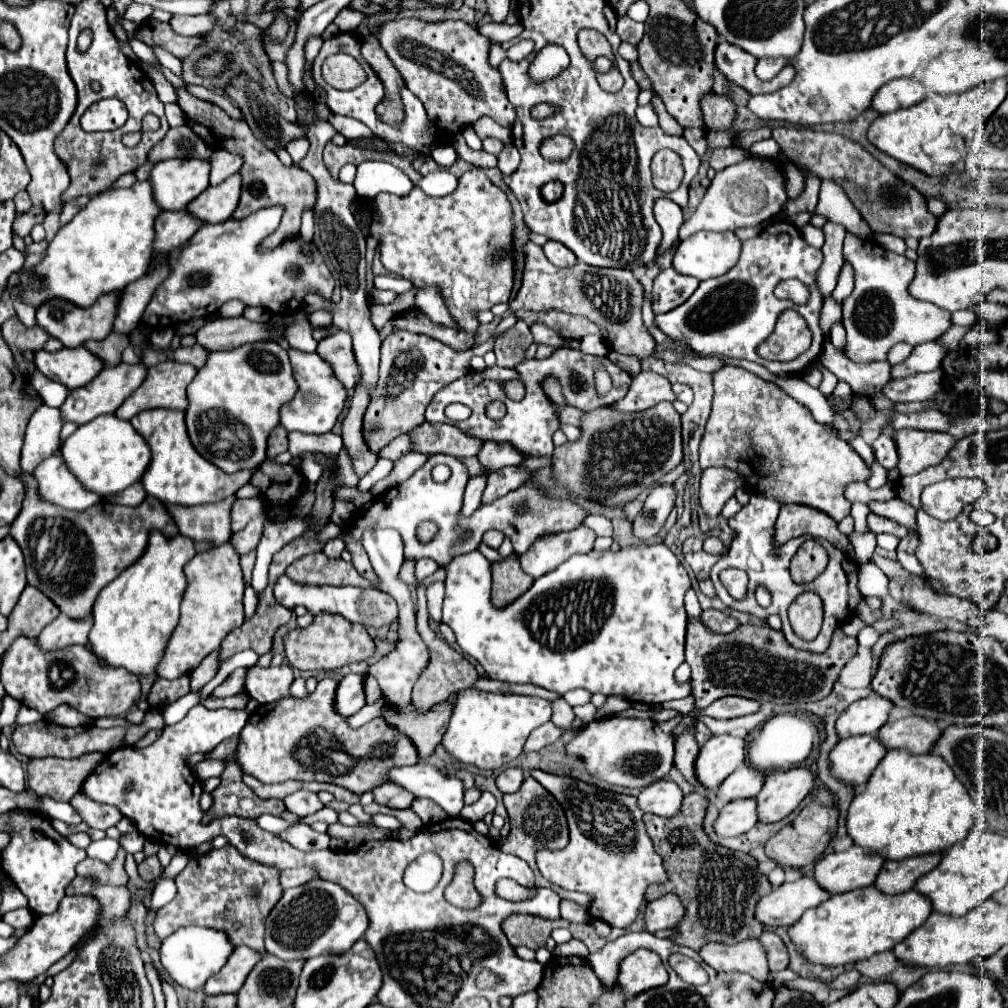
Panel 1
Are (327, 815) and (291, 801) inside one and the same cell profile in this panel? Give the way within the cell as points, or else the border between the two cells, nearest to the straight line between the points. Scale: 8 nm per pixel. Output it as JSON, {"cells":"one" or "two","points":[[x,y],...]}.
{"cells":"two","points":[[301,820],[303,818],[306,818],[307,816],[310,816],[311,814],[316,814],[321,808],[324,808],[324,805]]}

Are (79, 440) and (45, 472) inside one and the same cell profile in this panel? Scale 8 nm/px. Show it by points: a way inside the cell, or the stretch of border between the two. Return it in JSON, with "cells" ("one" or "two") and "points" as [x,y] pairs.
{"cells":"two","points":[[60,454],[69,472],[77,478],[81,486],[89,492],[98,494],[101,498]]}

